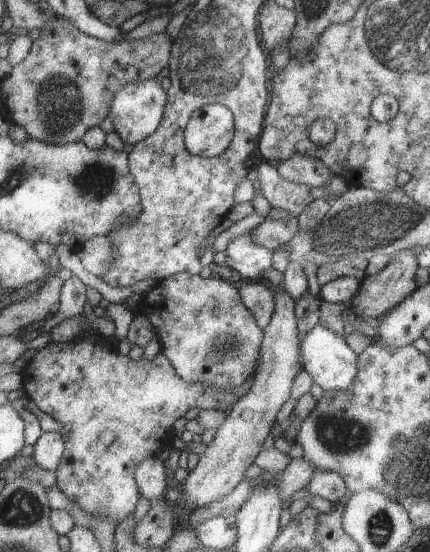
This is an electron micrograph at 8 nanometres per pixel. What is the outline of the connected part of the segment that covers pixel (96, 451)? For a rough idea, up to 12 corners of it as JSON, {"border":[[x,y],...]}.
{"border":[[50,341],[24,394],[62,424],[58,487],[118,526],[136,467],[190,408],[251,388],[186,382],[169,358]]}

